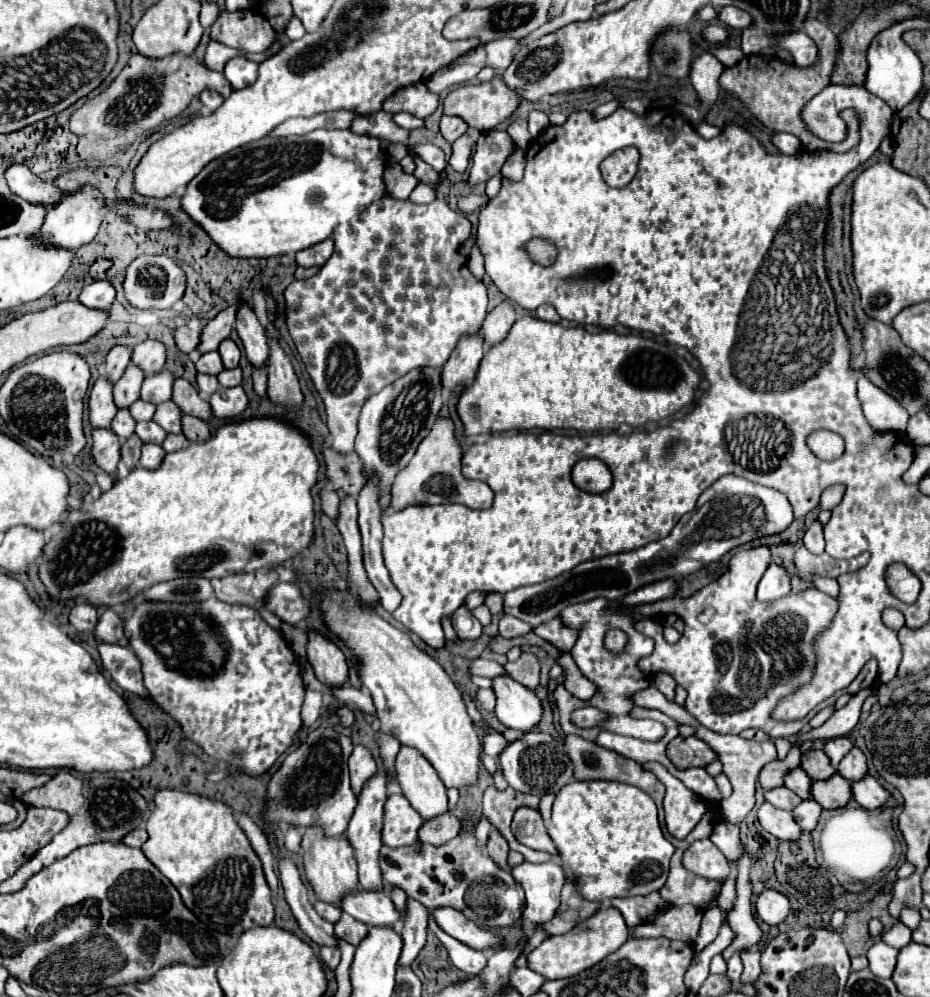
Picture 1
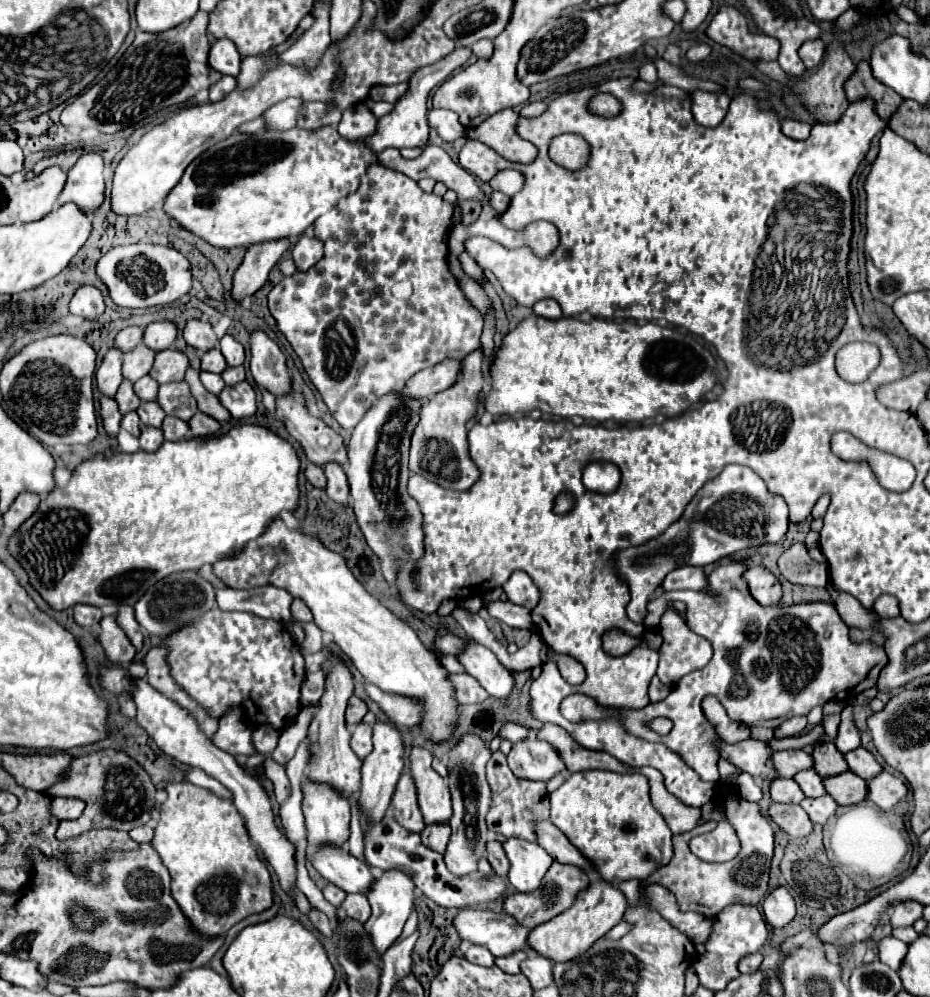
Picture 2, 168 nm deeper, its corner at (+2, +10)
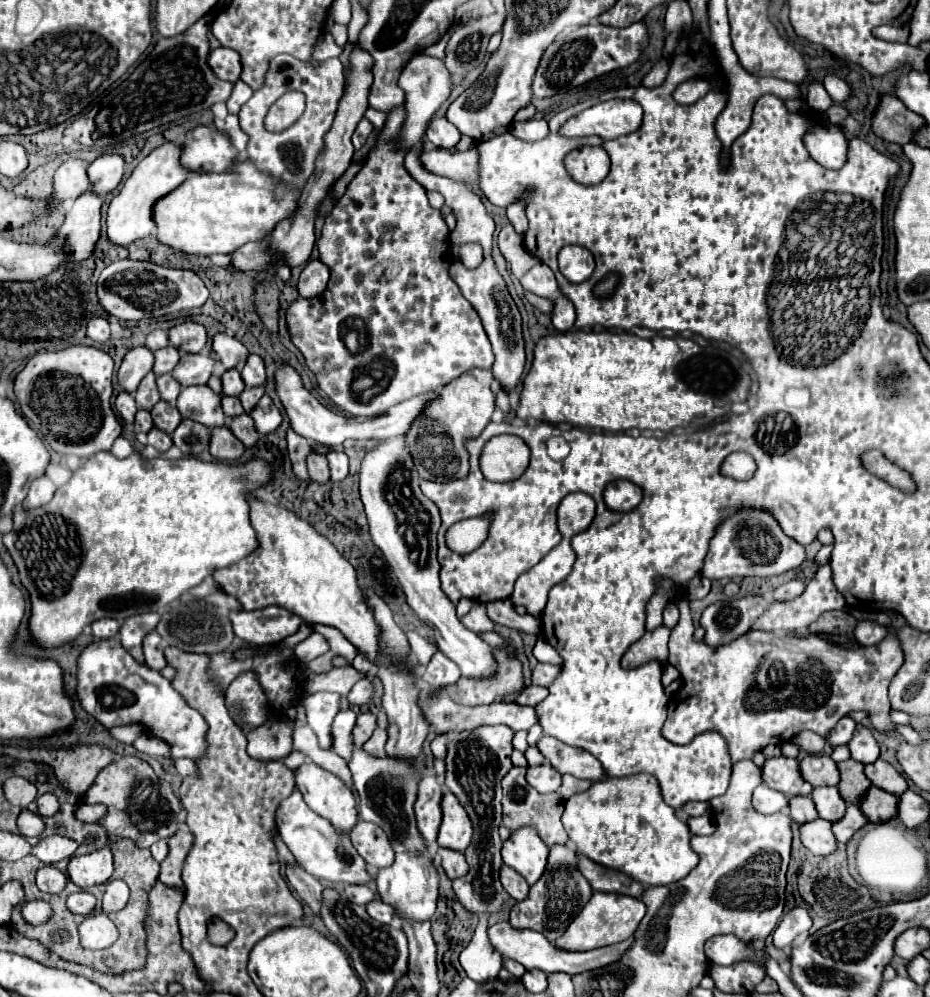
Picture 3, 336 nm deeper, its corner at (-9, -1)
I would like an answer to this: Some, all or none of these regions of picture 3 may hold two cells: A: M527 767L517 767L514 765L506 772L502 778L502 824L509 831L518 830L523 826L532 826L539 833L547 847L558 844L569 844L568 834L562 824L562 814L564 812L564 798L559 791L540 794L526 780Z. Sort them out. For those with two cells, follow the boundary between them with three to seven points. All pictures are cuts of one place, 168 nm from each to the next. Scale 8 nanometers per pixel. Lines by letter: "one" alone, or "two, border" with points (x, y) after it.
A: one

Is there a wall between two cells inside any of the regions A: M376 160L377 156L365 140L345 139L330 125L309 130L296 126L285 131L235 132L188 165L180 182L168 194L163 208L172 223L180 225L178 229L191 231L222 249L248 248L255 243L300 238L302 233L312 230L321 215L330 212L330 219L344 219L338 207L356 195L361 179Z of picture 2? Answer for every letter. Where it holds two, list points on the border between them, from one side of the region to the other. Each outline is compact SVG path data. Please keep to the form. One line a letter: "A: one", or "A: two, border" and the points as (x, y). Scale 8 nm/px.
A: one

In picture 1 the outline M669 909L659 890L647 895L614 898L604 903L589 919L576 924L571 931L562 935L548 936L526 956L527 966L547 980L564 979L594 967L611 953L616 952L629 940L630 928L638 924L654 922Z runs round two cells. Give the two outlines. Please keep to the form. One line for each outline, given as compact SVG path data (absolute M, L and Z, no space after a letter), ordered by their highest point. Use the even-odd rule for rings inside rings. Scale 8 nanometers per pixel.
M659 890L647 895L614 898L608 903L622 913L623 920L629 928L642 923L654 922L669 909L669 904L662 899Z
M604 903L589 919L576 924L571 931L562 935L548 936L526 956L527 966L547 980L564 979L578 972L594 967L611 953L616 952L629 940L630 928L623 920L622 913L609 903Z

